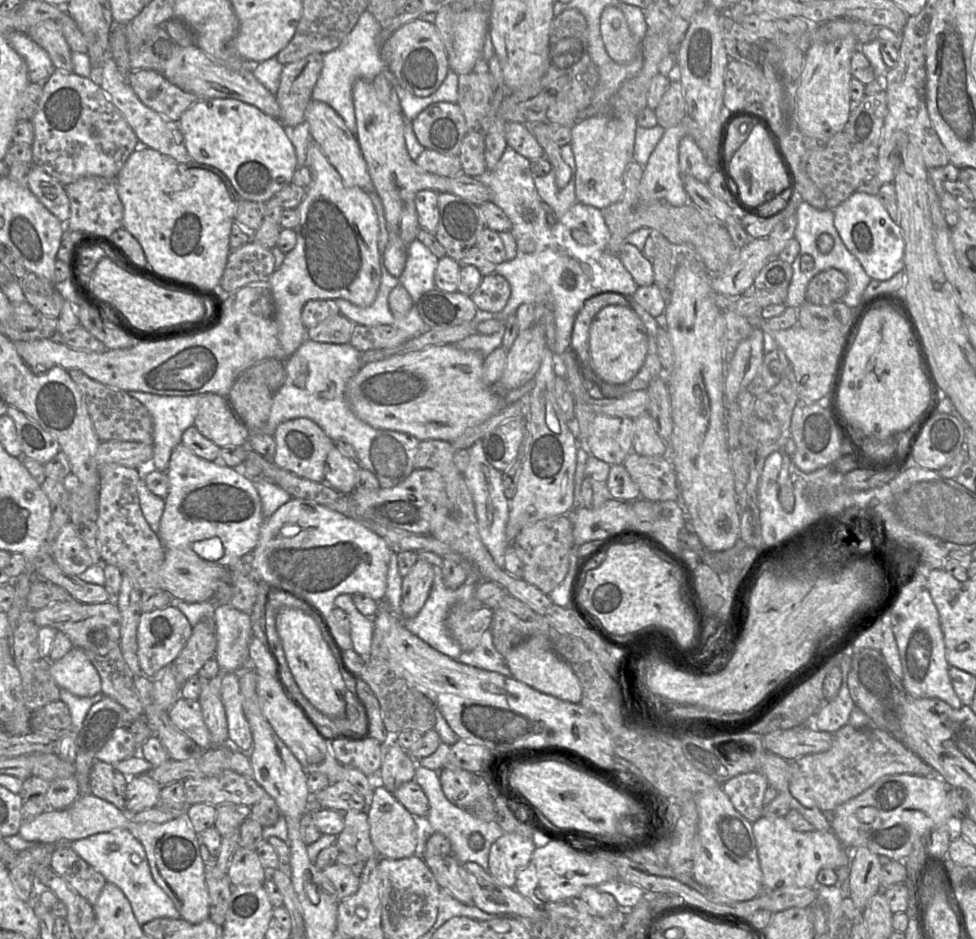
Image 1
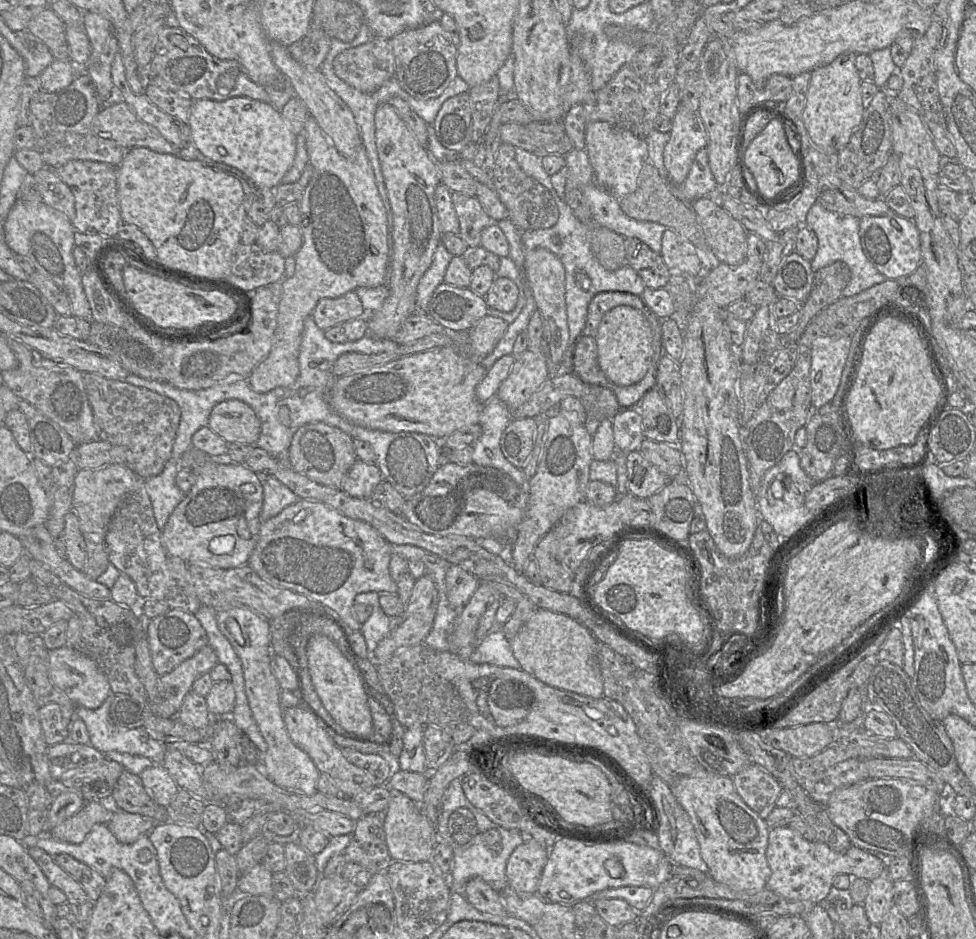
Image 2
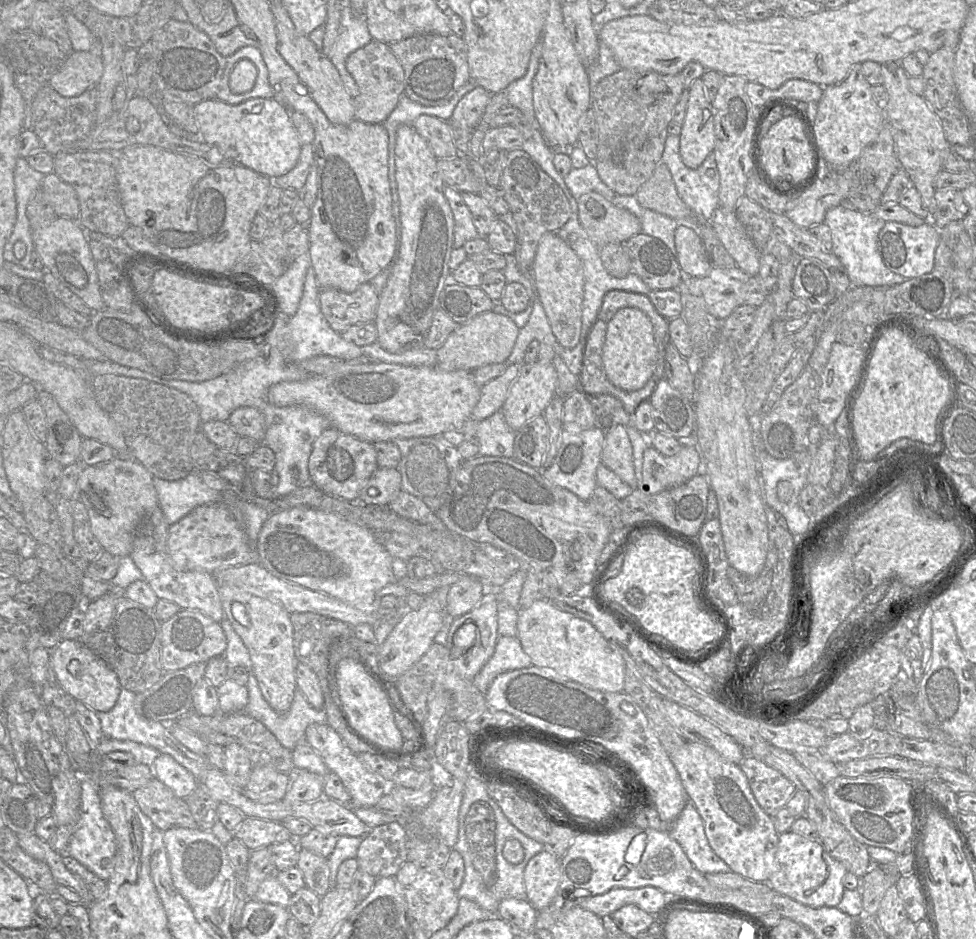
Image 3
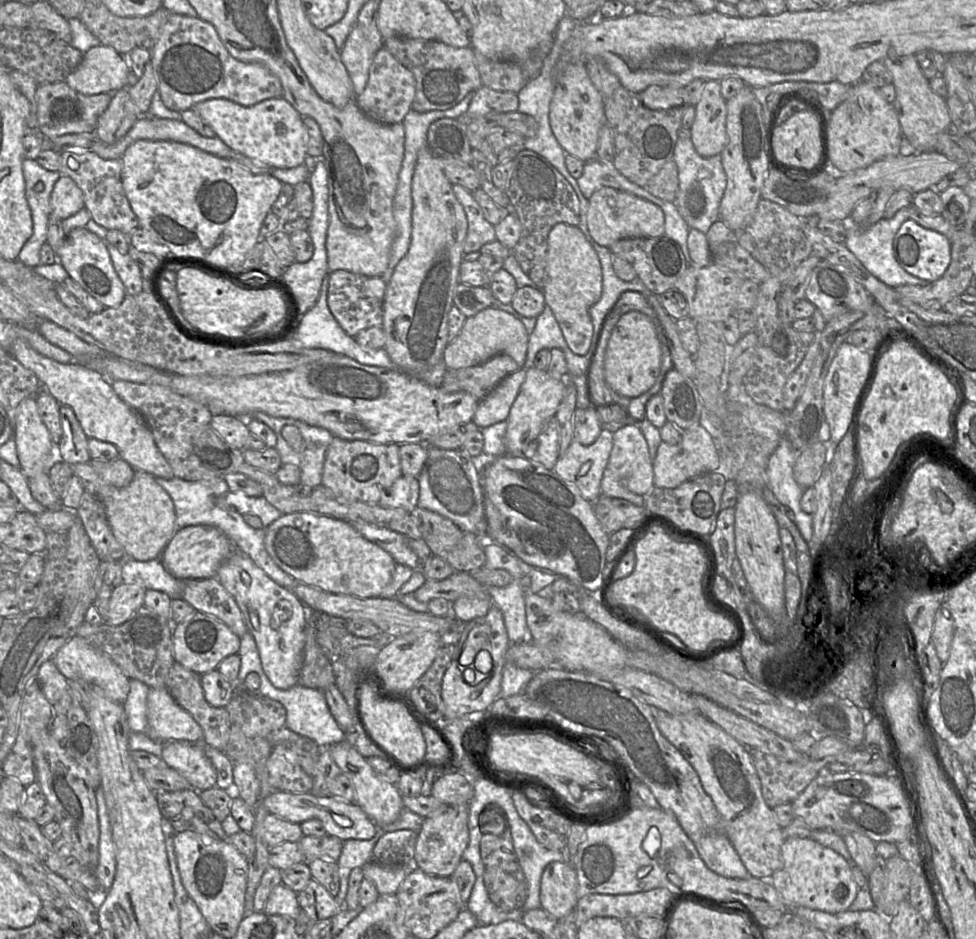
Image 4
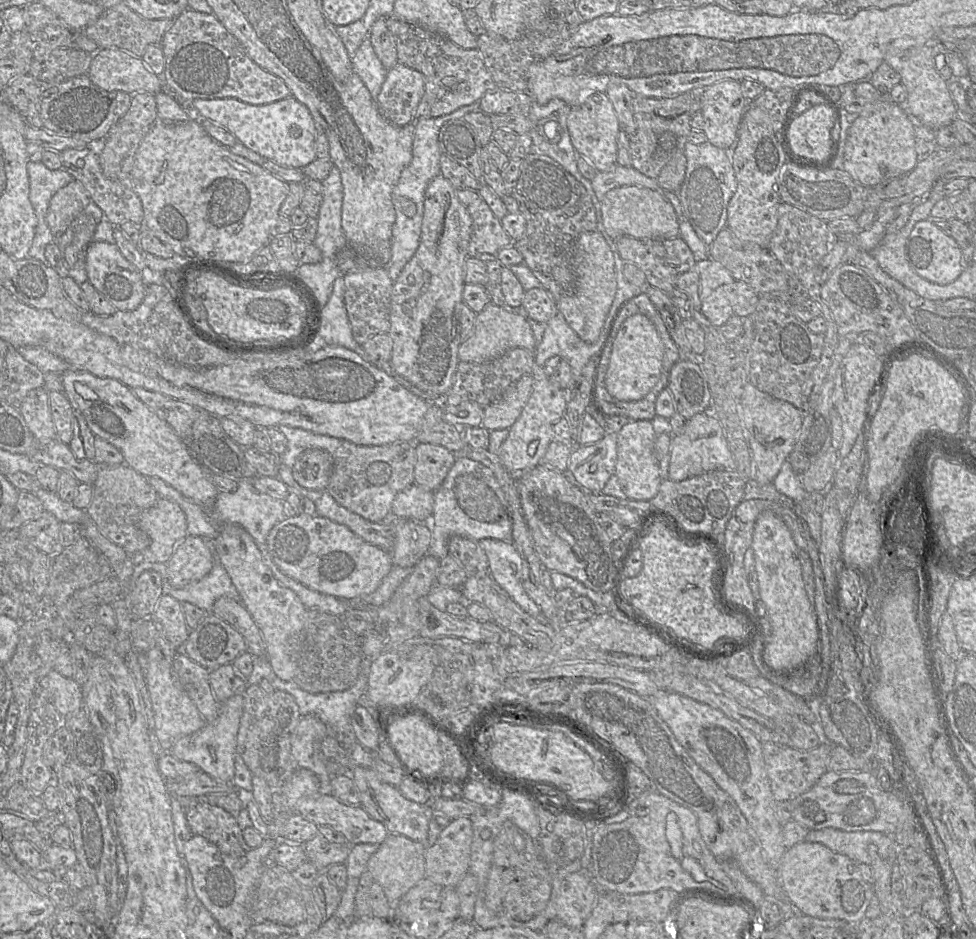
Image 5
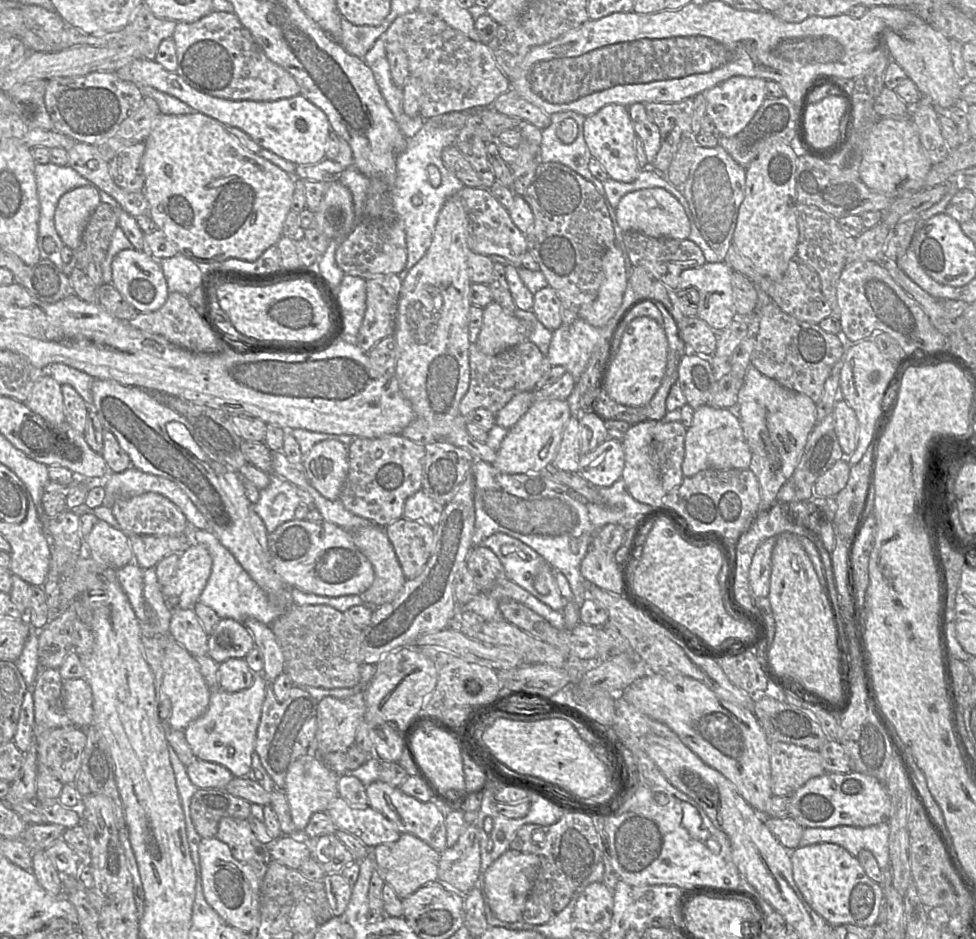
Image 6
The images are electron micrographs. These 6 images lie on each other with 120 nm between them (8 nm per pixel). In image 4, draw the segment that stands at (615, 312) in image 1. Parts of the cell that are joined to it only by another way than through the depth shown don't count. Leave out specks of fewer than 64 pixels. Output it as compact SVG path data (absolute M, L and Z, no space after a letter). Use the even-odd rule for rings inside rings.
M630 311L621 316L607 344L604 368L606 382L622 396L640 396L655 384L661 368L661 347L656 328L646 314Z

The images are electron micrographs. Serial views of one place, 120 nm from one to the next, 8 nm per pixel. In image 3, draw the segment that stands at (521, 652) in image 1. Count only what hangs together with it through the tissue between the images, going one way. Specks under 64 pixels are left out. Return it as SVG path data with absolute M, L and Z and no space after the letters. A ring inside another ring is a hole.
M537 598L529 607L518 610L516 637L523 651L531 658L532 665L553 669L562 677L594 690L607 693L623 692L624 660L591 623L558 609L543 598Z

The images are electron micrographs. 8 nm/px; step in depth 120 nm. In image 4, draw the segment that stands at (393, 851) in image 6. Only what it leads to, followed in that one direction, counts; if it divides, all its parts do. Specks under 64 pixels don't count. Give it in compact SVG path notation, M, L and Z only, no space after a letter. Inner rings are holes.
M370 861L362 868L364 878L375 884L380 895L392 895L396 894L398 888L413 867L415 867L413 864L409 867L395 867Z

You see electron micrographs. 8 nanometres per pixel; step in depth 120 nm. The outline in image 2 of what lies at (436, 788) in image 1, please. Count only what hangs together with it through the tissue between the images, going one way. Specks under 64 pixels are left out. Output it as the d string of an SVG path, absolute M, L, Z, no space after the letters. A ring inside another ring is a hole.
M461 778L452 781L447 788L435 827L438 833L438 843L446 843L453 850L453 870L449 875L449 882L453 891L461 891L472 878L480 878L496 891L502 891L508 887L506 878L507 860L525 840L518 830L509 830L497 825L474 807L462 790ZM501 839L505 841L504 847L496 861L496 866L492 866L491 862L494 862L492 846L500 844Z

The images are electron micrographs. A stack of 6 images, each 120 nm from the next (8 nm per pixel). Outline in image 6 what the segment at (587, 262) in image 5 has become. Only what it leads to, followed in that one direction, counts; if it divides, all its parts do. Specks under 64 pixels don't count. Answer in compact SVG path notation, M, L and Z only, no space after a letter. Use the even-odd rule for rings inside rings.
M617 243L603 257L603 281L596 299L581 307L579 318L594 327L604 326L619 309L628 283L625 261Z

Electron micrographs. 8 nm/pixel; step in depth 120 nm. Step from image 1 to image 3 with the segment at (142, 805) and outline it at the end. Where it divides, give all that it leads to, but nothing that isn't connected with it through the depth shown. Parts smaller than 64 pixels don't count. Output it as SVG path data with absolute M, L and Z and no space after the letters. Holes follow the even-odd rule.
M159 753L151 768L154 777L178 797L188 796L199 785L197 778L169 754Z

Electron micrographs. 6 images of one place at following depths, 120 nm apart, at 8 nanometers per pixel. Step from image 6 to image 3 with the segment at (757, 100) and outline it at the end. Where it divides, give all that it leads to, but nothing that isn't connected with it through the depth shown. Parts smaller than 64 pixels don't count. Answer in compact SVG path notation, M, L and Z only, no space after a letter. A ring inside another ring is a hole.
M696 79L688 89L687 111L679 134L679 152L690 169L698 168L716 144L712 101L702 80Z

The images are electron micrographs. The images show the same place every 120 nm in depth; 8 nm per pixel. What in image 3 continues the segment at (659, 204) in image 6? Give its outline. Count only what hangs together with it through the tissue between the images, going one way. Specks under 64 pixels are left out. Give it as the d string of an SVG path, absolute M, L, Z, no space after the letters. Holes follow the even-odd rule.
M596 192L583 194L577 203L581 226L597 247L624 243L641 233L641 223L633 213L615 206Z

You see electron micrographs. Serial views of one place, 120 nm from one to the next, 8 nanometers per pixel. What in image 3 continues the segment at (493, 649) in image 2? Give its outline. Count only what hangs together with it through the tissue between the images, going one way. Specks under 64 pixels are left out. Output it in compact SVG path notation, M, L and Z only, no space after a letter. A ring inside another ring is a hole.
M500 636L494 654L475 677L474 685L485 694L500 674L530 666L531 658L523 651L518 638Z

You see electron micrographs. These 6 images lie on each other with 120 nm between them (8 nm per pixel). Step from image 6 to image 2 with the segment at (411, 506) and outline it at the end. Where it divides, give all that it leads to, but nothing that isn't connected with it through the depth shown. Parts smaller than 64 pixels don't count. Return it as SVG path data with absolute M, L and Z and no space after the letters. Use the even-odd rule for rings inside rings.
M356 460L343 477L340 487L350 496L370 499L375 486L382 480L382 474L375 464Z

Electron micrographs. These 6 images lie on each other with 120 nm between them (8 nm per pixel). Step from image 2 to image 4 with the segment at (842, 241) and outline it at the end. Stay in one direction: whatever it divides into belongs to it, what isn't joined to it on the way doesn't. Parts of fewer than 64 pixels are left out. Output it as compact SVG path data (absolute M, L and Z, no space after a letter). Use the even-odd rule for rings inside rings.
M909 207L899 210L893 218L879 220L869 228L860 228L860 226L854 225L851 219L848 220L848 233L844 241L845 246L872 275L892 288L902 285L926 285L931 283L912 276L896 260L892 243L897 231L907 219L909 219Z

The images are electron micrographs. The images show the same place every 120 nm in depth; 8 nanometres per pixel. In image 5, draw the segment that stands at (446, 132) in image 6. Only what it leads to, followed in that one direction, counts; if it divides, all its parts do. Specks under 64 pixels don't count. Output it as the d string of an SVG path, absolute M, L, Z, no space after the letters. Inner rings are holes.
M478 103L463 106L439 117L420 118L414 121L415 130L412 144L412 159L401 172L392 192L395 223L390 243L390 260L386 266L386 270L393 282L398 278L407 262L413 257L420 244L425 191L428 183L433 178L441 175L439 161L442 154L438 144L439 130L445 122L462 118L465 114L472 111L480 111Z

